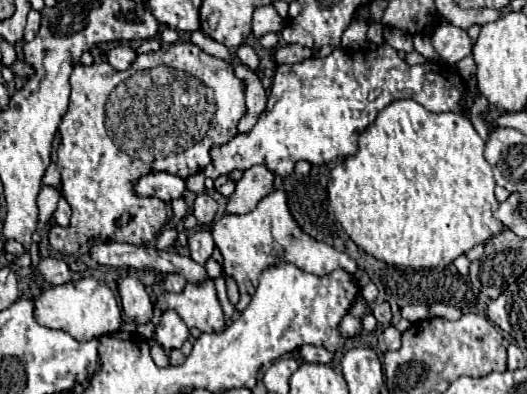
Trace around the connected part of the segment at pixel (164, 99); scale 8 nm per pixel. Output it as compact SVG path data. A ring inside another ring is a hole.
M175 42L169 46L163 44L157 52L139 54L135 64L125 72L117 72L107 62L91 66L77 64L71 74L71 102L59 126L61 144L57 150L61 194L69 202L73 214L67 228L52 224L48 234L52 247L61 254L70 255L78 251L83 242L99 236L135 246L145 246L155 240L157 232L167 220L169 204L163 200L155 200L153 196L145 198L135 194L133 182L153 172L167 172L179 178L201 172L203 166L211 162L209 146L227 142L237 134L237 122L245 114L243 92L243 82L235 78L233 68L225 60L205 54L199 46L191 42ZM123 214L129 214L131 218L127 224L119 226L117 222Z

